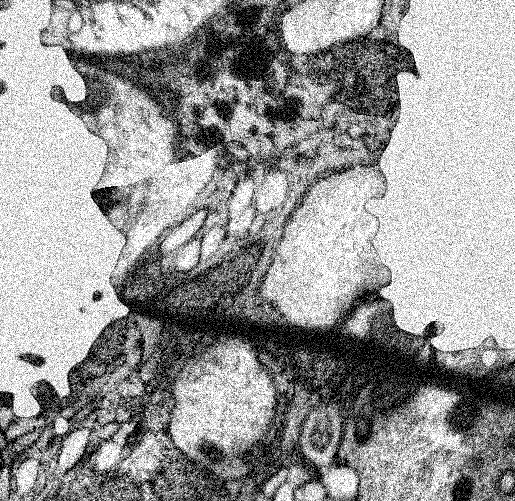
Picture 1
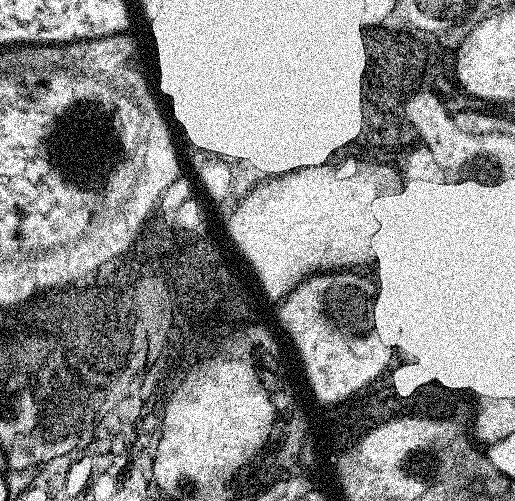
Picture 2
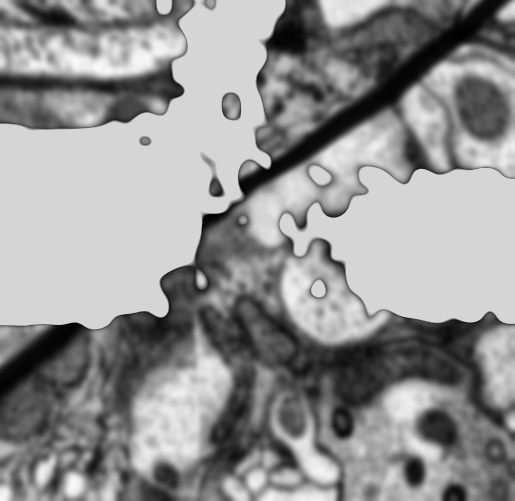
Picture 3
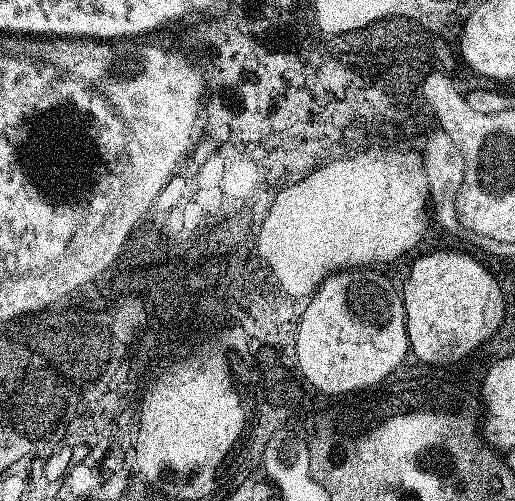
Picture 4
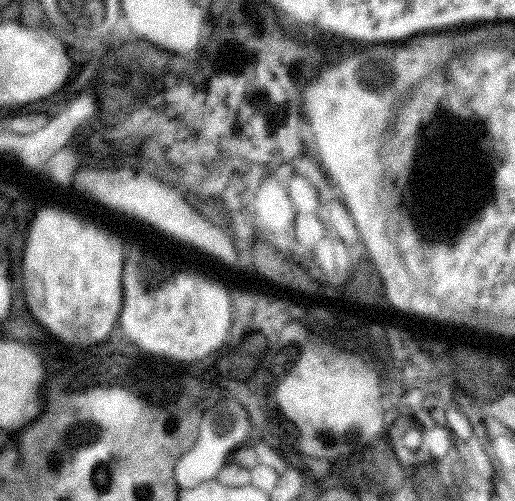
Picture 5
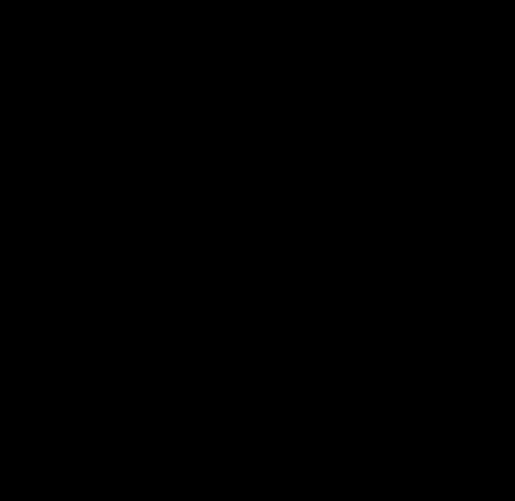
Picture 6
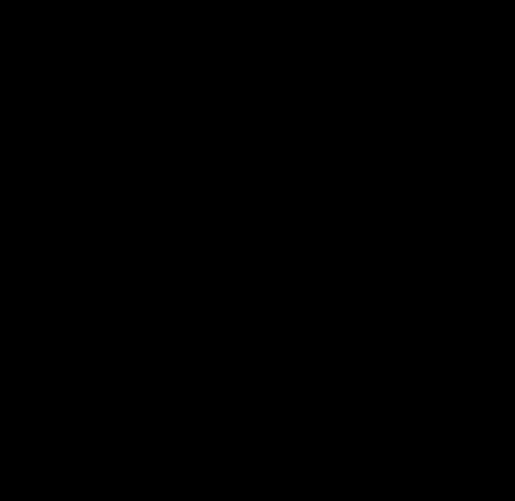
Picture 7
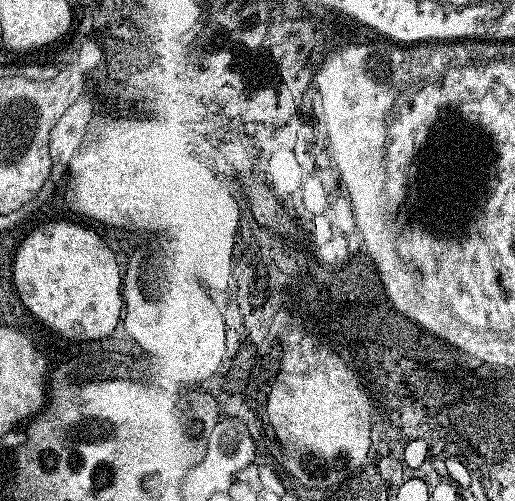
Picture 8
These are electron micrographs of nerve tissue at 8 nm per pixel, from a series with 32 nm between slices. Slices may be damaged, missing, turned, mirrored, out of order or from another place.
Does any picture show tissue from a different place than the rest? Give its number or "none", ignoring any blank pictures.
none

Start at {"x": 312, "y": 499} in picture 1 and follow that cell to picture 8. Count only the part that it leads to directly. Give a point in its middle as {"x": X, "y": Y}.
{"x": 244, "y": 497}

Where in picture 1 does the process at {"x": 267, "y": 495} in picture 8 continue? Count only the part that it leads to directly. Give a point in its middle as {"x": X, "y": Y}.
{"x": 282, "y": 499}

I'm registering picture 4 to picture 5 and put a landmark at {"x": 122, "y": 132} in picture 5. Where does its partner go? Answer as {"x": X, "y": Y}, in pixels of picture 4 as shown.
{"x": 387, "y": 112}

